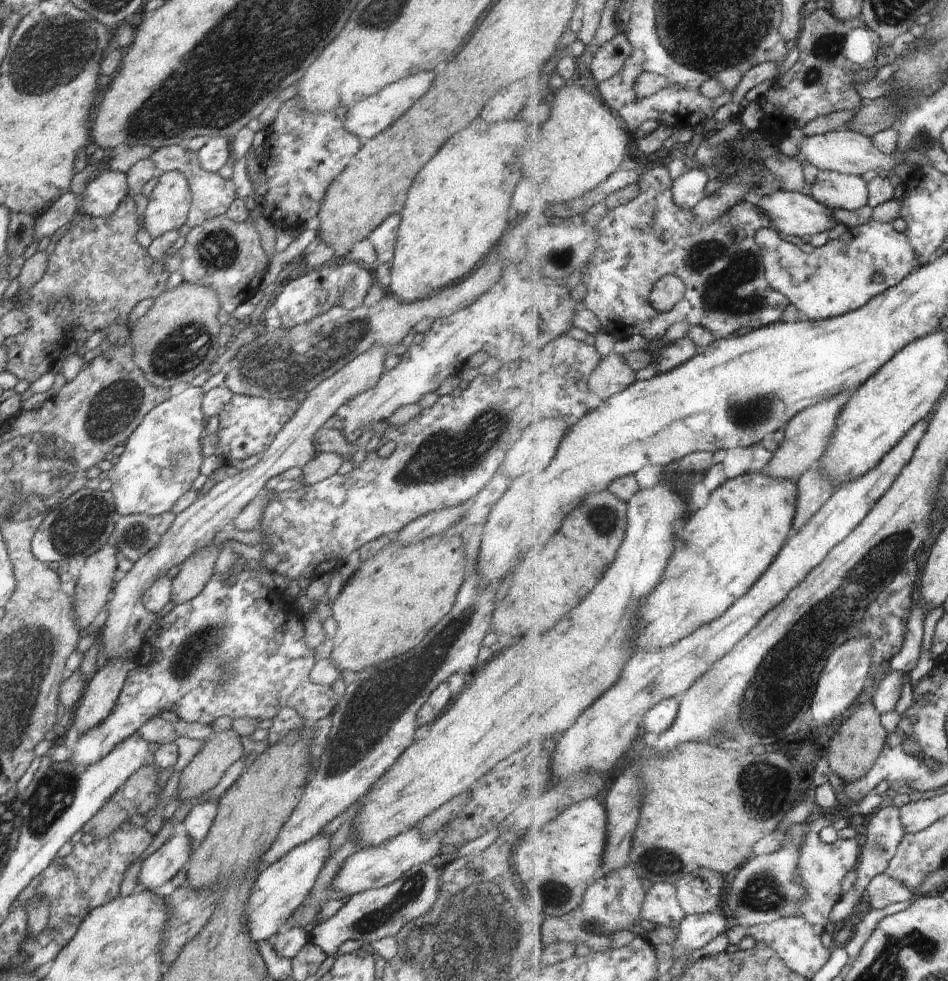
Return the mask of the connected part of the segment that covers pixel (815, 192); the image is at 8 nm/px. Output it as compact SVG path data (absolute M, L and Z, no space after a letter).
M822 170L813 181L810 194L829 208L862 210L871 204L871 189L862 176Z

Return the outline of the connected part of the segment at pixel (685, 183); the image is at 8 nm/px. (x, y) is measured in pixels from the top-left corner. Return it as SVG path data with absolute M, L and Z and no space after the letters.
M693 164L692 169L680 180L675 181L676 202L688 210L694 210L706 196L706 186L710 182L706 170Z

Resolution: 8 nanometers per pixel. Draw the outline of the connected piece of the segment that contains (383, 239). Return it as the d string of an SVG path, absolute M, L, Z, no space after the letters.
M400 213L390 215L368 236L372 246L374 246L374 250L376 250L379 262L386 263L389 266L394 260L394 249L400 228L400 218Z

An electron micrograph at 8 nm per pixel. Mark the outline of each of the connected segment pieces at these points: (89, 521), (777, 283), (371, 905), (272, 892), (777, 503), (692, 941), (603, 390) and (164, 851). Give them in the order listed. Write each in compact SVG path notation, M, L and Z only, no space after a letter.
M80 490L80 492L71 493L70 498L64 498L64 502L60 502L53 507L48 513L48 516L42 520L39 527L36 529L31 540L32 554L44 564L51 565L52 563L60 563L67 565L70 562L80 562L92 556L97 550L100 550L105 544L110 541L110 536L113 534L116 520L120 517L115 506L114 496L112 491L98 492L98 490Z
M870 220L860 228L850 228L837 239L829 240L814 252L803 252L796 244L782 238L782 233L774 228L760 228L756 240L762 249L763 262L767 268L767 278L772 286L783 292L797 307L801 317L811 320L831 319L847 315L866 306L878 295L883 295L898 286L923 266L916 246L908 238L907 232L898 232L892 223Z
M420 863L410 868L396 882L384 888L355 894L331 918L309 927L309 941L314 946L320 947L328 957L335 957L338 954L338 948L348 940L364 942L367 947L374 940L394 936L404 924L424 916L432 908L438 896L440 876L441 872L438 872L436 867L429 863Z
M320 833L312 840L292 848L286 856L282 856L278 862L263 868L259 873L246 902L246 914L248 914L246 928L248 928L248 936L254 942L269 940L280 933L282 926L307 900L307 894L316 884L324 860L330 854L330 839L330 836Z
M763 470L747 472L730 479L714 491L706 508L695 511L692 520L683 521L677 536L677 552L668 564L664 580L656 586L642 604L642 626L638 648L668 650L699 628L724 616L740 599L755 587L779 558L780 552L795 528L799 511L799 488L797 480L778 480L764 474Z
M722 909L711 912L710 914L692 914L688 915L688 918L680 926L680 934L673 942L673 948L675 950L675 959L684 955L685 952L692 952L704 948L707 944L710 944L714 938L718 938L720 934L724 934L729 930L728 928L728 916Z
M612 353L603 358L596 372L589 380L592 392L603 401L624 392L637 380L637 371L628 364L624 354Z
M180 828L152 855L144 859L138 875L139 887L158 893L186 864L191 852L192 842L188 834Z

